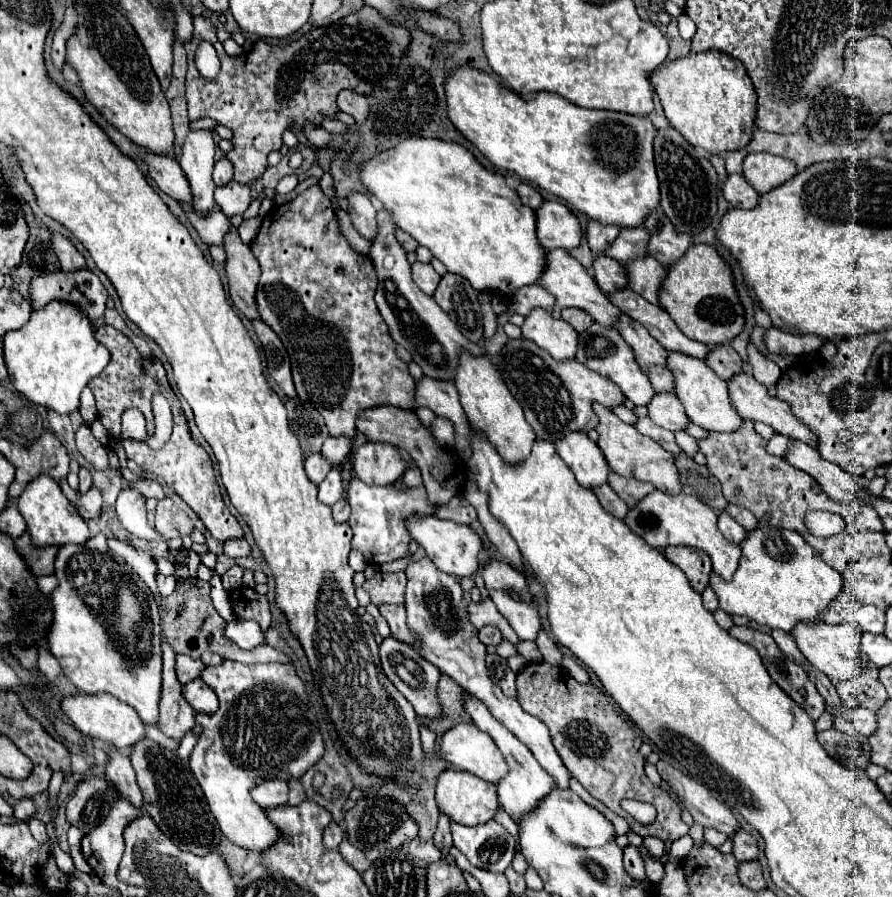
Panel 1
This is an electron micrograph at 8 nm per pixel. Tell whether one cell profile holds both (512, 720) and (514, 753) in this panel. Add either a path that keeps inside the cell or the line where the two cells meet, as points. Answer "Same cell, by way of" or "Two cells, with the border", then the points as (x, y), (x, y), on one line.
Two cells, with the border (466, 693), (475, 696), (475, 698), (483, 702), (489, 709), (489, 712), (531, 750), (537, 762), (550, 774), (550, 777), (554, 777), (557, 787)

